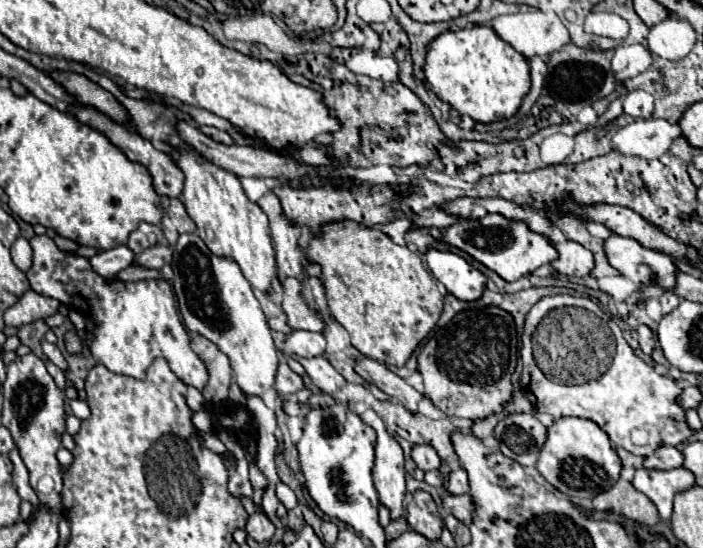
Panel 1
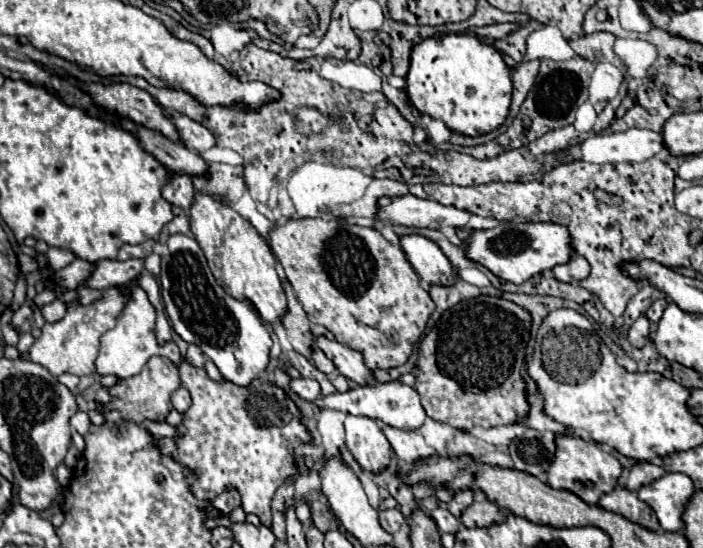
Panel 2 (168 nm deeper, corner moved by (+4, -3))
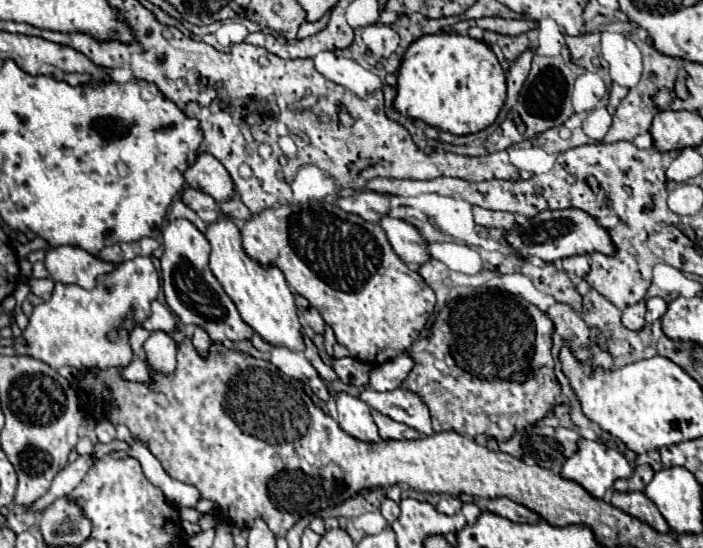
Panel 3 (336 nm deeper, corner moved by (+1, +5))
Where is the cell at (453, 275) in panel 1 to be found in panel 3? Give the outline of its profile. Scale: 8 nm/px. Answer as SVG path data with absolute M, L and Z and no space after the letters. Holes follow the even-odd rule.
M383 216L379 220L379 226L385 230L391 248L403 262L419 266L429 260L425 240L411 224L407 224L405 220L391 218L391 216Z

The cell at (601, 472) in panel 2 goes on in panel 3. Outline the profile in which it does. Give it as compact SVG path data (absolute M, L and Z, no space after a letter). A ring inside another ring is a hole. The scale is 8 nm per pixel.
M585 438L579 440L579 452L561 470L563 478L581 484L595 498L603 498L617 478L629 478L631 474L633 468L623 454Z

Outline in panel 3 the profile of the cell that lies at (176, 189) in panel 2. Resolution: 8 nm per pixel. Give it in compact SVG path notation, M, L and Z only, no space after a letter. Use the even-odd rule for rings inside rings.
M187 188L183 192L183 202L195 212L199 212L199 210L215 210L215 200L209 194L203 194L203 192L193 190L193 188Z

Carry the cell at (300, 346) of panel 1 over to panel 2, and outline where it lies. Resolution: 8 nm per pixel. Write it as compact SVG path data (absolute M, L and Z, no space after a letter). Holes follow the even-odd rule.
M312 348L312 358L310 360L314 360L314 366L320 370L320 372L324 372L324 374L334 374L334 364L332 364L332 360L328 360L326 358L326 354L322 352L322 350L316 350L316 348Z

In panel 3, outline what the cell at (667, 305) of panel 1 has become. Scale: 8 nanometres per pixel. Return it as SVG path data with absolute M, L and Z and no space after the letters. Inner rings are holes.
M649 298L647 300L647 314L645 314L645 320L647 322L655 322L655 320L659 320L663 314L665 314L665 310L667 310L667 302L663 300L663 298Z

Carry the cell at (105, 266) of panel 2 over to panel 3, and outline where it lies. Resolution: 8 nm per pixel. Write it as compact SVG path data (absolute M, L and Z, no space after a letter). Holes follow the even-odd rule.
M73 246L49 248L43 264L53 282L79 284L87 290L95 286L99 274L107 274L115 268L115 264L103 262L97 256L91 256L89 252Z

